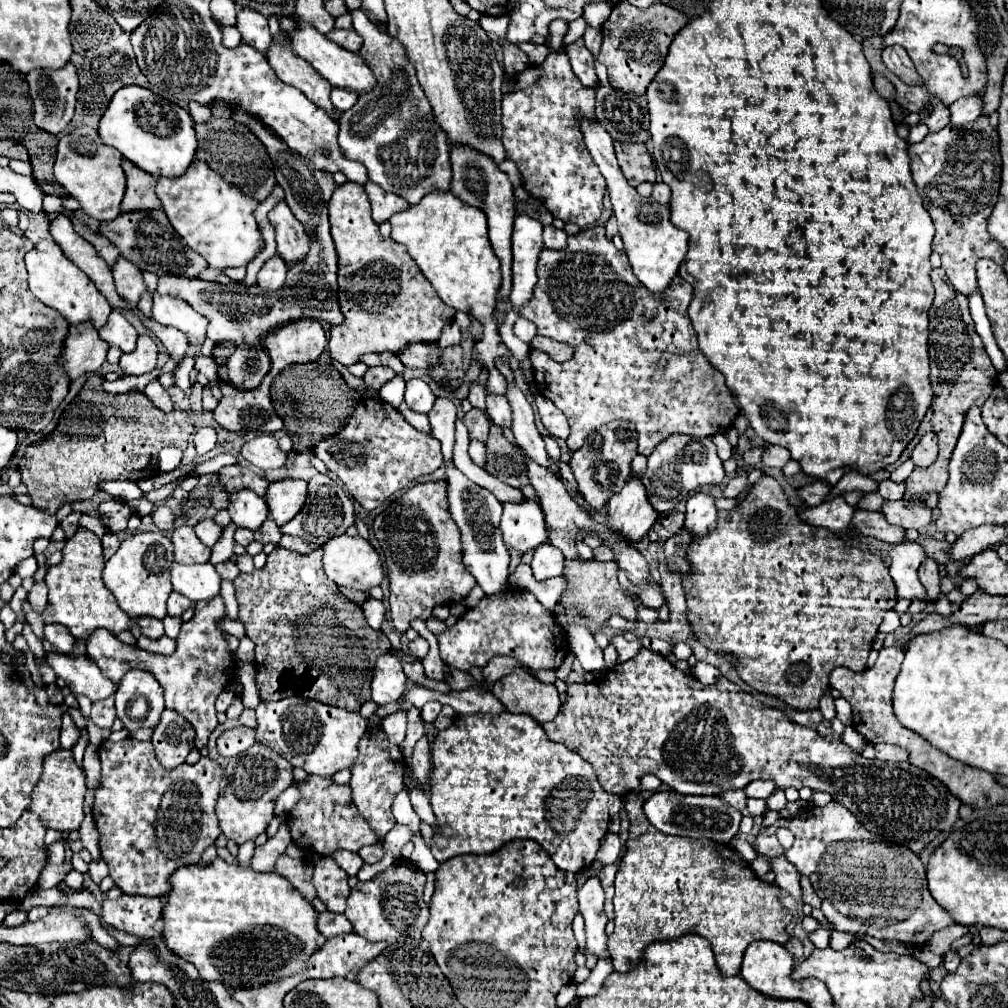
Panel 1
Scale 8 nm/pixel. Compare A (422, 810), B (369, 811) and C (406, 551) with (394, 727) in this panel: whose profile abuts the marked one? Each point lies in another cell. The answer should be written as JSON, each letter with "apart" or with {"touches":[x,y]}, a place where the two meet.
{"A":"apart","B":{"touches":[387,738]},"C":"apart"}

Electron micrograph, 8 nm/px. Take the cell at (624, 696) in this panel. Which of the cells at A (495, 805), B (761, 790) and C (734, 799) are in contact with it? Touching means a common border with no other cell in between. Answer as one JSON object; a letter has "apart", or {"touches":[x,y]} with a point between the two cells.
{"A":{"touches":[579,755]},"B":{"touches":[761,779]},"C":{"touches":[730,789]}}

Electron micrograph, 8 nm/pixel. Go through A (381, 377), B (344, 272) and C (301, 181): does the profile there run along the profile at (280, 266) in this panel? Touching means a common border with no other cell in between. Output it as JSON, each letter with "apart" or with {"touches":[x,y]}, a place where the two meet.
{"A":"apart","B":"apart","C":{"touches":[281,286]}}

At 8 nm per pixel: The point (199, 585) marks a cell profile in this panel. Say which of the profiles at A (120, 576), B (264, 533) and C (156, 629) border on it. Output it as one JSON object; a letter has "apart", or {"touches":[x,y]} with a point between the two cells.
{"A":{"touches":[170,576]},"B":"apart","C":"apart"}

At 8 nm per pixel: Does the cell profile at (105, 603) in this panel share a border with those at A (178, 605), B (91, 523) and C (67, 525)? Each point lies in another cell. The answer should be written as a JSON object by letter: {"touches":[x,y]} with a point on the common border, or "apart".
{"A":"apart","B":{"touches":[90,531]},"C":{"touches":[72,534]}}

